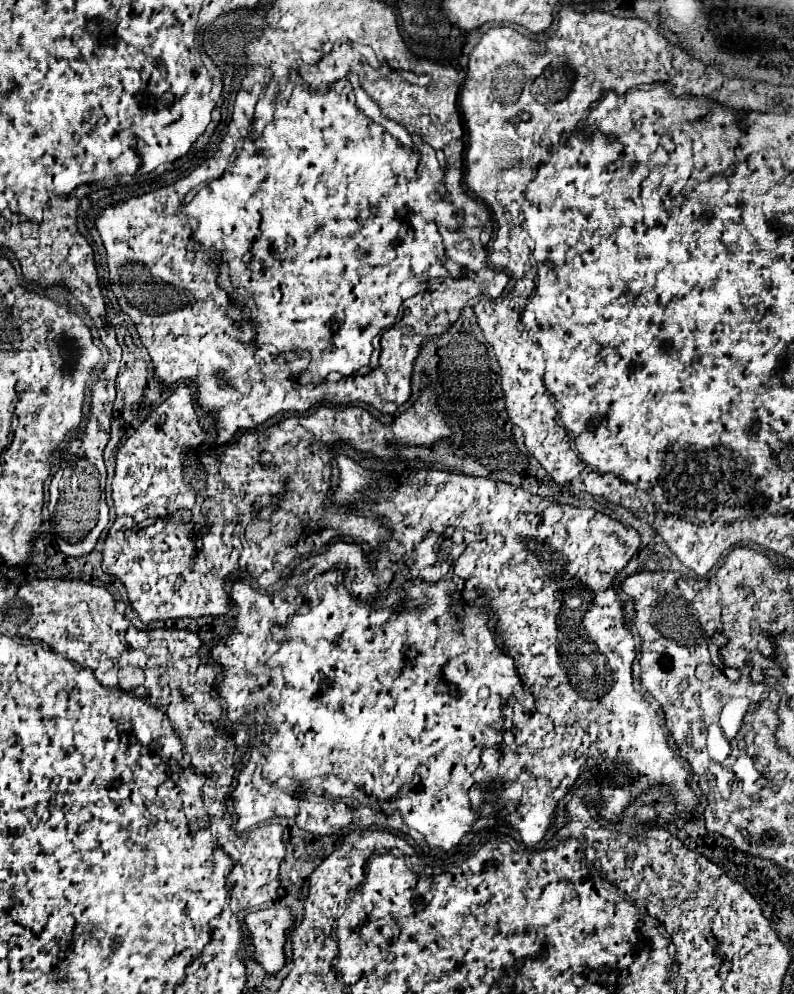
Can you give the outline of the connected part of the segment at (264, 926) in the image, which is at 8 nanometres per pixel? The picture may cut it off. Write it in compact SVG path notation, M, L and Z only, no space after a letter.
M272 907L272 909L264 909L264 911L256 911L256 913L248 913L244 919L250 935L252 935L252 943L254 943L254 951L256 951L256 961L268 971L268 973L276 973L282 969L282 965L286 963L284 957L284 943L286 943L286 931L294 925L294 915L290 907Z

